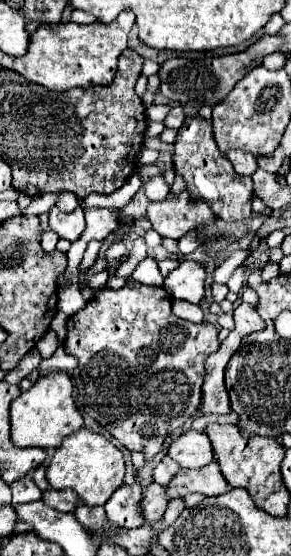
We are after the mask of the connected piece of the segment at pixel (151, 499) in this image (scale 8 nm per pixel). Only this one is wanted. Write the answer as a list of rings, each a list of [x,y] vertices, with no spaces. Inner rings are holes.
[[[153,482],[147,488],[145,498],[141,500],[141,510],[143,510],[145,520],[161,520],[165,508],[167,508],[167,502],[169,502],[169,498],[165,494],[165,486]]]

